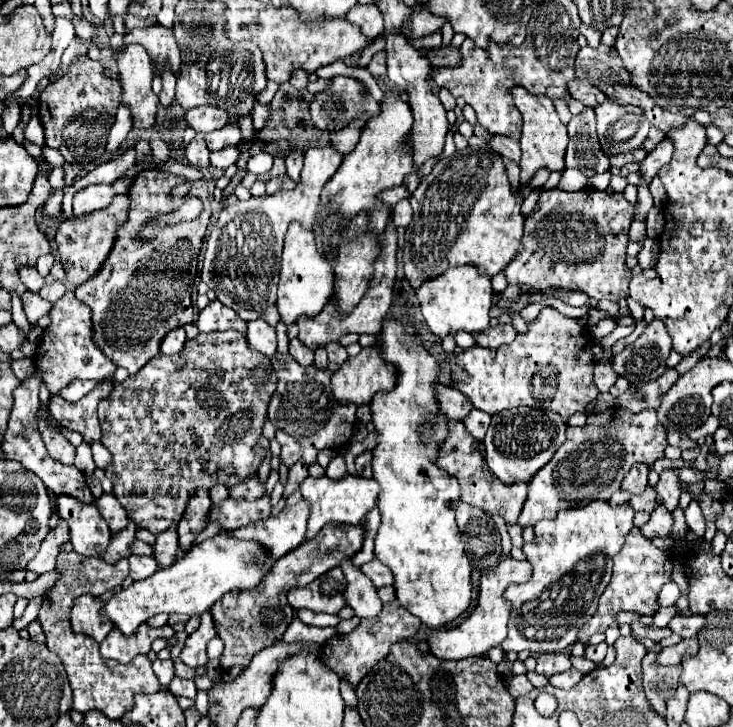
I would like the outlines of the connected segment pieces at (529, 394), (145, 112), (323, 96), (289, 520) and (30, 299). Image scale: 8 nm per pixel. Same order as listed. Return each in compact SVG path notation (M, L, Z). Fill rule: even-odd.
M541 311L535 321L529 321L527 333L519 333L515 341L509 347L488 349L485 347L471 347L463 353L455 353L451 357L451 377L453 385L465 393L473 407L495 415L503 409L513 409L519 405L525 407L537 407L537 409L549 409L563 415L567 421L575 411L585 411L587 405L599 395L597 385L593 383L593 369L595 369L595 337L589 335L585 325L579 325L581 319L577 317L565 317L559 311Z
M137 43L127 45L119 55L117 63L119 63L121 85L123 85L121 103L131 107L135 127L139 129L151 127L155 123L159 99L151 91L151 81L155 73L145 47Z
M345 75L331 77L327 87L321 93L317 93L311 101L311 121L317 129L327 133L329 137L335 135L339 129L345 129L345 125L351 123L353 119L363 115L375 117L375 113L379 113L379 103L373 97L365 95L365 85L357 77L345 77Z
M301 499L299 503L285 507L277 517L267 517L257 523L235 529L231 533L239 539L253 539L269 549L271 559L279 559L297 545L303 543L309 519L309 503Z
M25 291L21 301L23 301L23 309L25 309L25 315L31 321L31 325L35 321L39 321L43 315L47 315L51 311L51 305L53 305L53 303L45 301L39 293L31 293L31 291Z

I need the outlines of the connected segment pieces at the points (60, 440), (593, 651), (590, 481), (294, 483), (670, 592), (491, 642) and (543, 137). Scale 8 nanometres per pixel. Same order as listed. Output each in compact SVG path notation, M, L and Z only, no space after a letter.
M39 413L39 431L43 435L43 441L45 441L45 447L49 451L49 455L53 459L57 459L59 463L65 463L65 465L71 465L73 459L75 459L75 447L55 429L51 427L49 423L45 423L41 419L43 413Z
M603 641L603 643L599 643L599 645L587 645L583 657L589 659L589 661L593 661L595 665L601 665L603 659L605 659L605 653L607 653L607 643Z
M613 407L603 413L589 413L585 427L569 427L567 441L557 449L553 459L541 467L529 481L529 495L519 515L519 525L535 525L541 519L553 519L557 511L583 507L595 499L609 499L619 487L631 465L647 463L663 457L667 431L657 421L653 409L631 413Z
M299 461L299 463L295 463L295 465L289 467L289 477L287 477L287 483L285 483L285 493L283 493L285 499L299 489L303 477L307 477L307 465L305 463Z
M673 581L666 583L658 596L658 604L660 607L668 607L675 604L681 593L677 584Z
M505 557L493 569L483 571L481 583L479 583L477 607L473 609L469 619L461 621L455 629L433 631L429 635L431 653L439 659L457 659L459 661L459 659L465 659L465 657L485 655L485 653L489 653L489 649L499 647L503 643L503 639L507 637L507 621L509 621L509 615L511 615L511 603L507 599L503 599L503 593L511 583L529 581L531 571L533 571L533 567L531 567L529 561L517 561L513 557Z
M513 85L511 95L515 99L517 109L523 115L523 131L521 131L521 183L529 183L529 179L537 173L539 167L549 167L551 171L561 171L565 167L565 149L567 149L567 127L557 117L553 101L527 93L521 85Z

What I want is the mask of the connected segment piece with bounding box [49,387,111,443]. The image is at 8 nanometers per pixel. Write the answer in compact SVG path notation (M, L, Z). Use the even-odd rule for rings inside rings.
M95 387L75 403L53 395L49 401L49 413L67 429L83 435L87 443L101 439L101 427L97 421L97 403L107 397L111 387Z

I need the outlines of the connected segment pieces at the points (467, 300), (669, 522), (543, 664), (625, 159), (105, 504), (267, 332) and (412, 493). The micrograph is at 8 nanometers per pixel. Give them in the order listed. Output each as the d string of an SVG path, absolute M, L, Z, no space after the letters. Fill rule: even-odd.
M463 265L463 267L451 267L443 275L423 281L421 287L417 289L417 301L429 329L437 337L455 335L455 331L459 329L477 333L489 327L491 291L493 291L491 277L481 275L475 265Z
M657 507L651 513L651 519L641 527L641 533L647 539L651 539L651 537L669 539L671 537L671 527L673 527L673 513L665 507Z
M547 653L547 655L537 657L537 673L541 673L541 675L551 677L551 675L567 671L567 669L571 669L567 653Z
M635 149L635 151L631 151L631 153L611 155L611 157L609 157L609 161L611 161L611 165L615 165L615 167L623 167L623 165L627 165L627 163L629 163L629 161L633 161L633 159L641 161L645 155L647 155L647 153L645 153L645 149ZM639 151L641 151L641 155L639 155Z
M103 493L101 499L97 501L97 507L101 511L101 515L105 517L105 521L111 527L111 533L123 529L123 525L127 525L127 511L119 505L117 497L113 493Z
M255 319L249 323L247 341L253 349L259 349L267 357L273 357L273 353L277 351L275 329L271 325L267 325L263 319Z
M383 321L381 329L381 355L385 361L391 361L399 369L399 379L395 389L377 393L371 401L373 423L379 431L379 445L373 449L373 477L381 485L379 493L379 513L381 525L375 537L375 557L387 565L393 573L393 587L397 601L409 613L415 613L423 625L429 629L441 629L443 625L461 617L471 605L471 561L465 555L459 529L455 525L455 509L459 501L459 485L455 477L447 471L435 467L431 459L437 453L439 443L447 435L447 425L443 411L439 409L431 385L437 381L439 365L437 361L423 349L417 333L403 321Z

